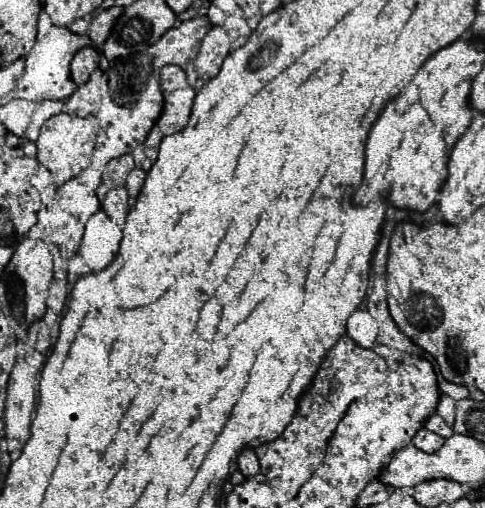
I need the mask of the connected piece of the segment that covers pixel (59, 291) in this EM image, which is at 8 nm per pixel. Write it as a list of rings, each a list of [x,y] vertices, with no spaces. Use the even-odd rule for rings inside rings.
[[[56,269],[56,277],[50,283],[50,291],[48,291],[48,307],[52,307],[56,313],[62,311],[64,307],[64,299],[66,299],[66,271],[64,269]]]

